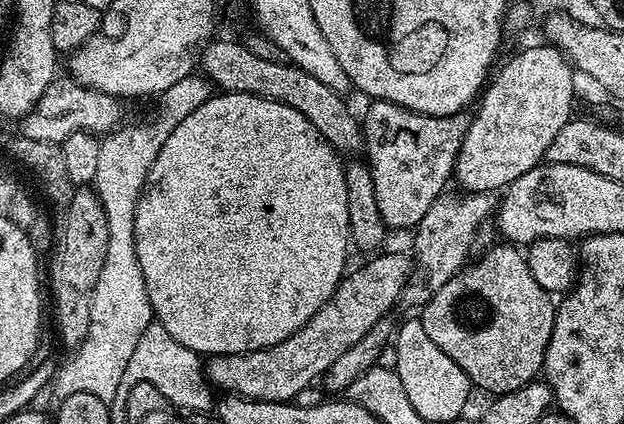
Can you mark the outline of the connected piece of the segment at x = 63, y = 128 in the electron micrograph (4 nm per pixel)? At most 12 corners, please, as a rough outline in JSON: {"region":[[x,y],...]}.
{"region":[[68,76],[24,115],[24,137],[60,144],[71,132],[122,125],[122,99]]}

